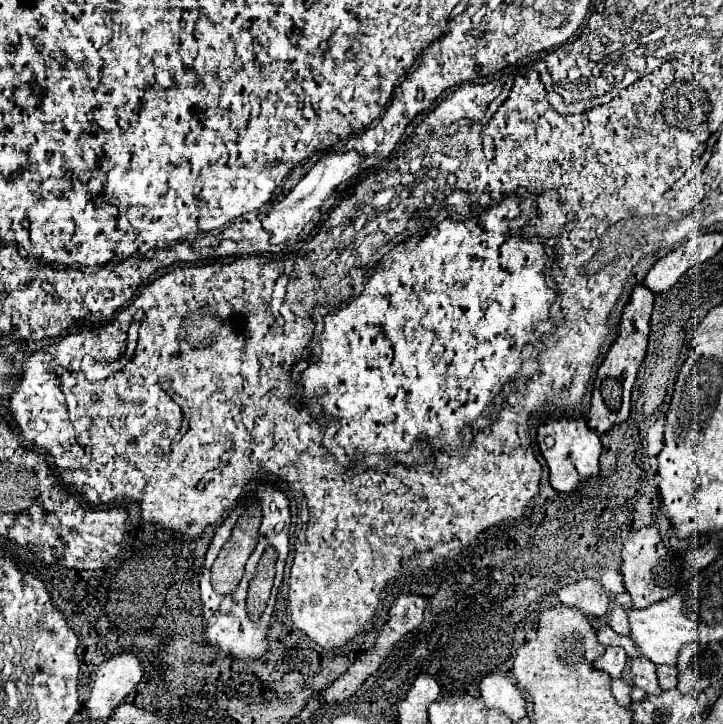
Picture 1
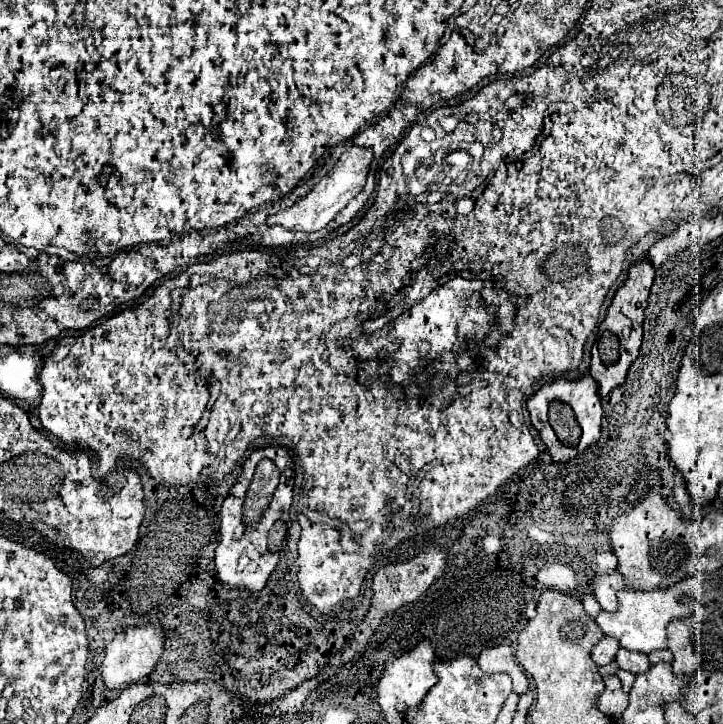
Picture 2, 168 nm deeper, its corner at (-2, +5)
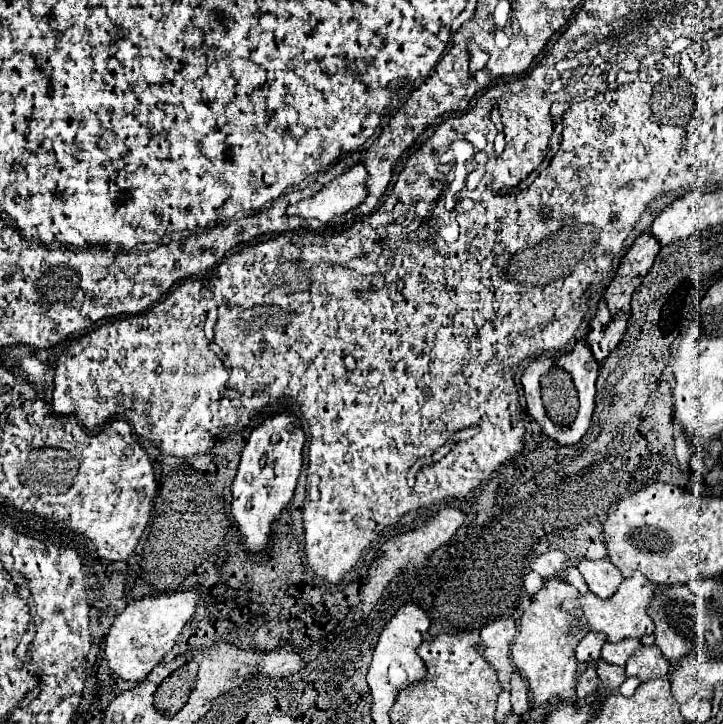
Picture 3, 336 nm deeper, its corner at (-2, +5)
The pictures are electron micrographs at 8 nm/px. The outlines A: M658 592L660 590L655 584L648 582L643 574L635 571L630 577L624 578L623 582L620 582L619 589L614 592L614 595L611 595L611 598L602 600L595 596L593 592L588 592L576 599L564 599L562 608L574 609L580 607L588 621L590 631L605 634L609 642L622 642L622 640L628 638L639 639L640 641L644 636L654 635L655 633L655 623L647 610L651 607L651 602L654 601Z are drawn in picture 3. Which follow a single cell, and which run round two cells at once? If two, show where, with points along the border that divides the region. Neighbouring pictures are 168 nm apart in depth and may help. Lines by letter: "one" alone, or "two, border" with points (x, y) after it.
A: one

